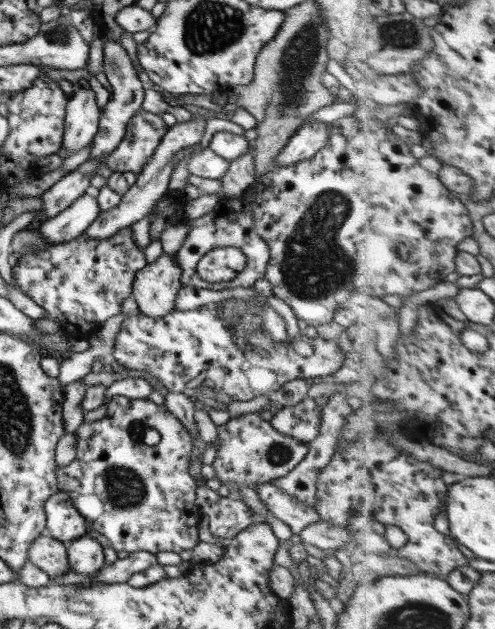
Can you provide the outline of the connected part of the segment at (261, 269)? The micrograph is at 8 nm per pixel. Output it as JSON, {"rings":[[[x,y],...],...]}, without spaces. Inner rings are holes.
{"rings":[[[222,198],[214,211],[190,221],[188,236],[184,238],[184,245],[175,253],[176,263],[180,265],[182,272],[182,287],[196,287],[198,289],[234,289],[234,287],[251,287],[257,279],[264,277],[268,260],[270,260],[270,249],[268,244],[262,239],[254,229],[251,207],[243,205],[239,200],[232,198]],[[218,247],[238,247],[246,256],[246,267],[240,271],[234,279],[222,281],[220,283],[210,283],[200,279],[196,266],[200,258],[208,251]]]}

